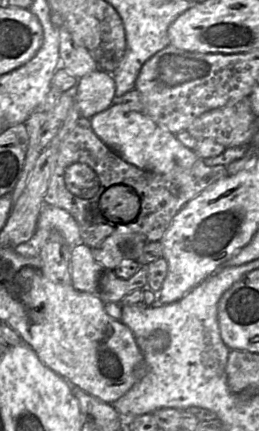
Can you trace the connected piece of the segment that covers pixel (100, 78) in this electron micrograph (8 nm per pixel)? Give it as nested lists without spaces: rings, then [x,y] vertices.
[[[101,69],[78,79],[74,101],[80,117],[92,118],[115,103],[114,77]]]

